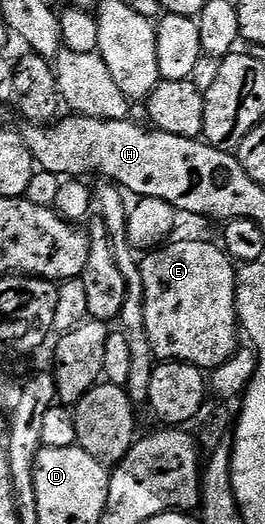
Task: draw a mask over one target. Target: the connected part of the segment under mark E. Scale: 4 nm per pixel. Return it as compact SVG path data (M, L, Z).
M198 239L175 241L151 250L140 263L146 335L154 355L161 362L184 361L201 371L211 371L231 359L241 344L239 341L242 341L242 330L236 315L237 266L217 242Z

